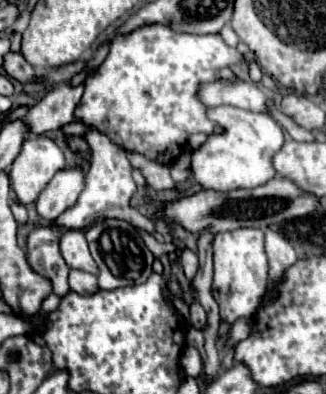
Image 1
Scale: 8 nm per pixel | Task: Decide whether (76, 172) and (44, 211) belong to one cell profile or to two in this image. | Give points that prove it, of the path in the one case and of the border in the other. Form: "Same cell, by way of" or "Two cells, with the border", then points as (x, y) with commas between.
Same cell, by way of (45, 208)

